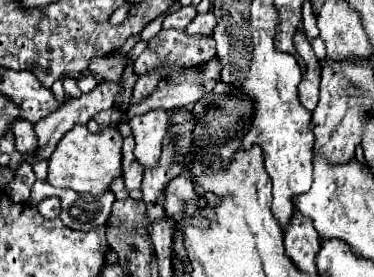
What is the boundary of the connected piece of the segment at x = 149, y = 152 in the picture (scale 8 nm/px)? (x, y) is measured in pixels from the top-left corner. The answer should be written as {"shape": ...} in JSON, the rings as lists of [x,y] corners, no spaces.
{"shape":[[[150,111],[142,117],[134,117],[128,121],[132,127],[132,135],[136,141],[134,157],[144,169],[158,167],[162,153],[162,139],[168,131],[168,113],[166,111]]]}

